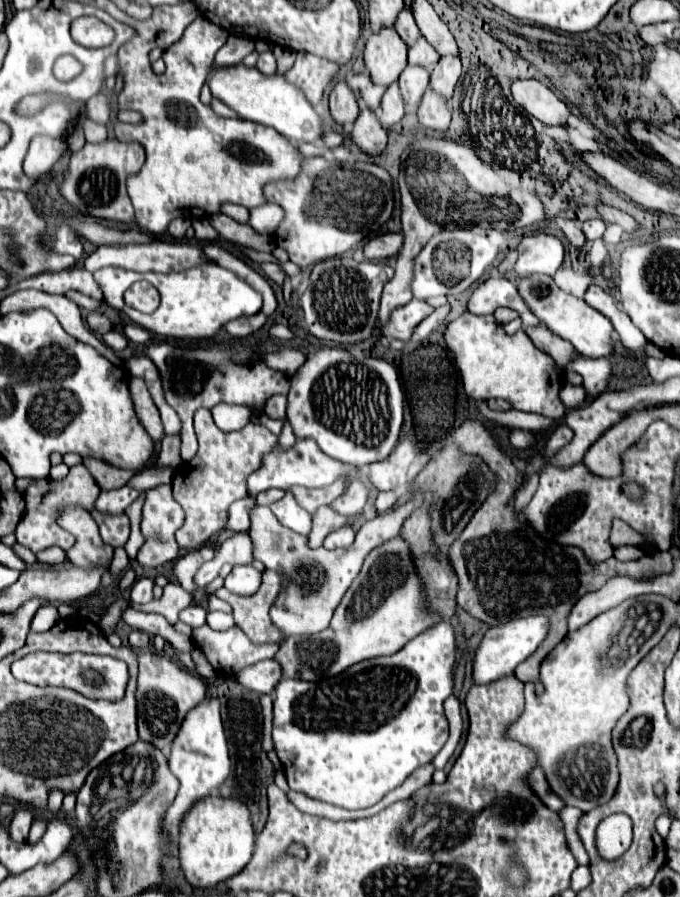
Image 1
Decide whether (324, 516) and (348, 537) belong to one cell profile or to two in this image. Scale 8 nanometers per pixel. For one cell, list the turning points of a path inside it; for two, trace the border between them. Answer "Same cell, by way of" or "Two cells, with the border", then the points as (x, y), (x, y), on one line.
Two cells, with the border (323, 547), (324, 540), (330, 532), (351, 524)

